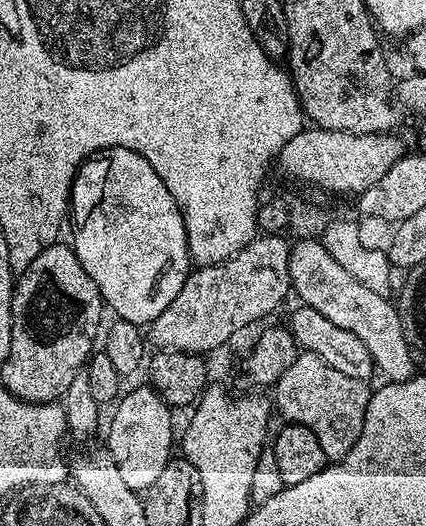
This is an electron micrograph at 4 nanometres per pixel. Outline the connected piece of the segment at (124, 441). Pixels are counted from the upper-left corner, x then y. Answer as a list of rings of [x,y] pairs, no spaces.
[[[146,384],[129,390],[117,399],[113,407],[115,410],[110,418],[110,431],[106,434],[106,442],[110,445],[107,446],[108,453],[116,468],[120,468],[120,477],[128,484],[128,488],[141,491],[144,480],[164,472],[164,464],[168,461],[166,449],[173,447],[176,441],[172,434],[172,416],[163,398]]]

